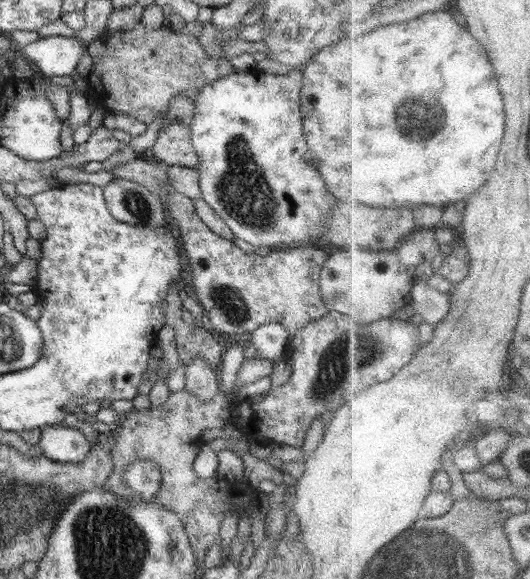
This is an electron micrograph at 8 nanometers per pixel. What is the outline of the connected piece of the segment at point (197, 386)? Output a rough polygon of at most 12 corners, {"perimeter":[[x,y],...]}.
{"perimeter":[[202,356],[186,365],[185,389],[200,400],[219,392],[218,370]]}

